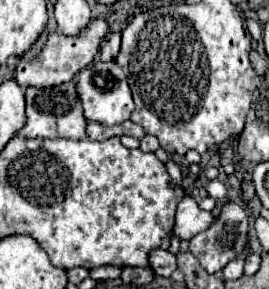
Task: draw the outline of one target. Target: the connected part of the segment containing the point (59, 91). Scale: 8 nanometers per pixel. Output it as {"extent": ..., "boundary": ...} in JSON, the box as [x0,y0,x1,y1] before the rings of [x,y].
{"extent":[20,78,88,140],"boundary":[[[76,78],[54,88],[34,88],[34,86],[28,88],[26,90],[26,116],[28,116],[28,122],[20,130],[20,136],[24,138],[72,138],[72,140],[86,138],[88,120],[82,114],[80,96],[76,92]]]}

